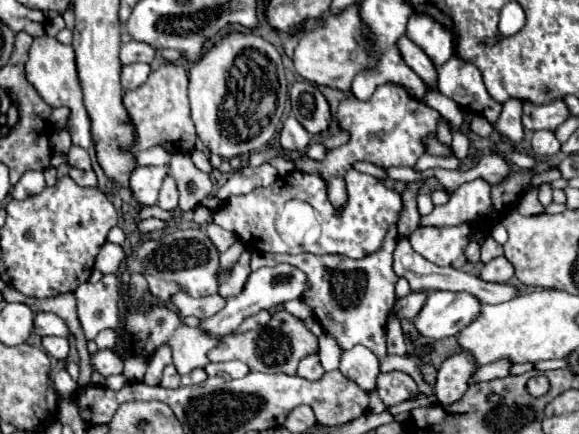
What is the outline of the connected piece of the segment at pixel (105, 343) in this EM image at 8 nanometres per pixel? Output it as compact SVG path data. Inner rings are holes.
M104 329L100 331L100 335L96 335L96 345L98 349L112 349L116 345L116 333L112 329Z

